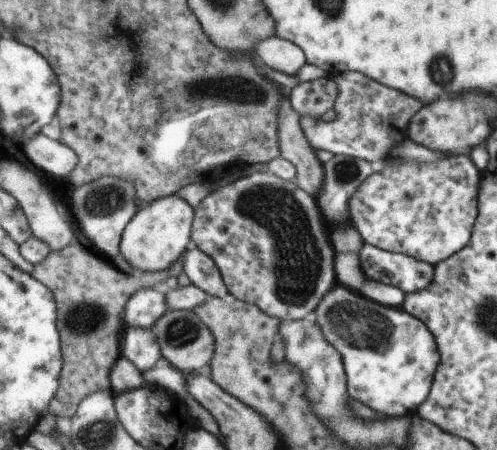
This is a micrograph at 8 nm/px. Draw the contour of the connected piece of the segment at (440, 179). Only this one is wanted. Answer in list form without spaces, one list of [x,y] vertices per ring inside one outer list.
[[[463,154],[440,156],[428,163],[404,162],[383,164],[373,168],[373,172],[361,181],[357,190],[348,198],[347,208],[349,222],[357,229],[363,243],[367,243],[374,247],[377,246],[378,249],[387,250],[387,252],[390,253],[401,253],[402,255],[407,255],[408,257],[423,261],[430,265],[437,265],[438,262],[445,261],[446,258],[453,256],[455,252],[461,250],[469,240],[473,223],[475,222],[475,218],[477,218],[478,204],[476,196],[478,193],[480,177],[481,172],[478,170],[478,167],[475,166],[473,160],[469,156]]]

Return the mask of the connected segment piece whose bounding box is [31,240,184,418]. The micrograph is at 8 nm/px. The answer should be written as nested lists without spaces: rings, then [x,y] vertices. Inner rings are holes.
[[[76,241],[69,242],[57,252],[51,252],[40,264],[34,265],[31,276],[38,279],[43,286],[48,287],[59,298],[59,330],[63,330],[63,350],[61,354],[61,375],[55,395],[55,402],[51,402],[50,413],[59,418],[71,418],[74,416],[82,398],[97,392],[107,391],[109,388],[109,368],[119,356],[119,342],[117,336],[121,332],[121,312],[124,312],[126,302],[130,296],[142,287],[151,287],[153,284],[165,280],[169,276],[177,277],[182,271],[183,258],[177,258],[167,270],[155,270],[155,272],[119,272],[111,268],[109,264],[97,260],[89,252],[85,252]]]

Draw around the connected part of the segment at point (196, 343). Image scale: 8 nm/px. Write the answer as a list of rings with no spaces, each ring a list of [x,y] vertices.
[[[167,310],[154,322],[151,331],[157,341],[160,355],[169,366],[178,371],[199,372],[213,358],[213,335],[193,310]]]

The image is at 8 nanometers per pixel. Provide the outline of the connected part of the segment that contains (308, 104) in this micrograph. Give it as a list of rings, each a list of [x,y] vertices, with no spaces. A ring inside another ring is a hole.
[[[331,74],[320,79],[302,82],[288,92],[291,110],[297,115],[321,117],[333,110],[338,86]]]

